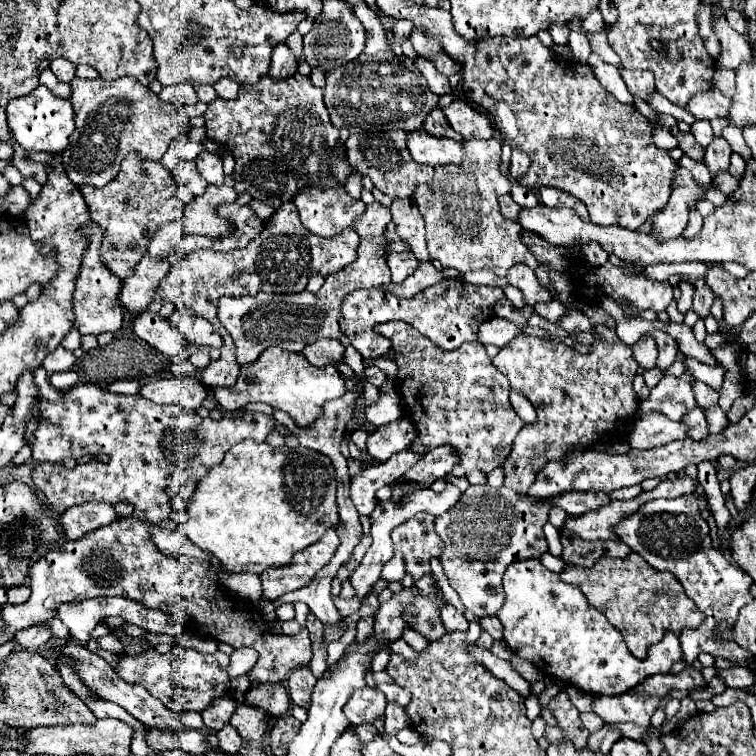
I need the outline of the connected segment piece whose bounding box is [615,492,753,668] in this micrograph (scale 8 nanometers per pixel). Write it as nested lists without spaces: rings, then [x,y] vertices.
[[[695,492],[677,498],[647,500],[639,506],[637,512],[627,514],[615,526],[615,534],[631,550],[641,554],[645,562],[649,562],[653,568],[675,574],[677,580],[683,584],[685,592],[691,596],[691,600],[699,606],[699,610],[705,612],[705,620],[697,628],[687,628],[679,636],[687,664],[693,664],[701,652],[711,652],[713,656],[723,656],[725,660],[751,668],[751,654],[747,650],[739,648],[735,642],[717,640],[715,636],[721,634],[717,630],[719,624],[733,626],[739,608],[753,600],[749,594],[753,578],[733,566],[721,552],[711,546],[709,524],[701,518],[703,510],[709,510],[707,496],[699,496]]]

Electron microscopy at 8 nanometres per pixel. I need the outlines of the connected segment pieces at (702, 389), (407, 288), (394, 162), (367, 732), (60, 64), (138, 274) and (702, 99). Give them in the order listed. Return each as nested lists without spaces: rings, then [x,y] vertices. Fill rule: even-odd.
[[[699,380],[693,382],[693,392],[695,392],[695,398],[697,398],[697,406],[703,408],[703,410],[715,406],[717,400],[719,400],[719,394],[711,386],[707,386],[707,384],[699,382]]]
[[[421,262],[419,270],[415,270],[415,274],[411,274],[405,282],[401,282],[401,284],[389,282],[387,286],[381,286],[381,288],[399,298],[413,298],[421,290],[437,284],[441,278],[443,278],[443,274],[439,270],[435,270],[435,266],[431,262]]]
[[[395,130],[395,132],[375,132],[369,136],[361,136],[361,134],[351,134],[345,142],[347,154],[349,154],[349,162],[351,166],[363,174],[369,176],[375,184],[375,188],[379,188],[383,194],[391,196],[391,198],[411,198],[411,194],[415,192],[417,186],[431,182],[433,178],[433,168],[431,166],[423,166],[417,164],[409,150],[407,150],[407,132],[403,130]]]
[[[363,724],[363,726],[351,726],[355,730],[355,738],[359,738],[359,744],[365,748],[371,740],[379,738],[379,730],[373,724]]]
[[[55,58],[51,62],[51,72],[61,80],[61,82],[71,82],[75,78],[75,66],[69,60]]]
[[[145,254],[139,264],[135,266],[133,276],[123,280],[123,288],[119,294],[119,300],[127,314],[135,316],[145,310],[149,300],[155,294],[155,288],[159,286],[161,278],[169,270],[169,260],[167,258],[151,258],[151,254]]]
[[[711,88],[705,94],[693,96],[685,109],[693,116],[697,116],[697,119],[711,120],[711,118],[727,116],[729,106],[731,106],[731,100],[725,98],[717,88]]]

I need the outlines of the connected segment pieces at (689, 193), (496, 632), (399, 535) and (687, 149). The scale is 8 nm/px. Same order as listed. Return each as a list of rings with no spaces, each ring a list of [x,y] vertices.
[[[683,168],[677,170],[675,182],[671,184],[671,198],[667,206],[653,216],[651,236],[659,238],[659,242],[667,242],[671,238],[679,238],[683,228],[687,226],[687,210],[691,204],[697,204],[699,198],[705,196],[705,190],[693,182],[693,178]]]
[[[485,616],[485,618],[479,620],[479,624],[481,624],[481,628],[487,630],[495,640],[501,638],[501,622],[499,622],[497,616]]]
[[[415,514],[415,518],[397,526],[391,534],[393,548],[405,556],[405,572],[417,582],[425,576],[431,566],[431,558],[439,558],[443,552],[443,542],[435,534],[435,516],[433,514]]]
[[[673,126],[671,132],[673,132],[673,136],[677,136],[677,140],[679,140],[679,148],[683,150],[683,154],[687,154],[689,158],[693,158],[693,160],[697,160],[697,162],[703,162],[705,148],[693,138],[691,132],[681,132],[677,126]]]

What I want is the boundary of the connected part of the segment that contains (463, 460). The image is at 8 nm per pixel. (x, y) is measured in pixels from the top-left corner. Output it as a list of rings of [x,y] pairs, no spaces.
[[[403,320],[375,324],[375,332],[385,336],[391,342],[389,358],[399,368],[393,382],[403,398],[405,416],[417,430],[417,438],[411,444],[411,452],[423,454],[435,446],[449,444],[449,446],[455,446],[455,452],[459,454],[459,462],[455,464],[453,476],[465,476],[469,470],[481,470],[481,472],[495,470],[503,462],[503,458],[511,452],[511,444],[525,424],[515,414],[515,410],[509,402],[507,378],[499,370],[495,370],[483,344],[465,342],[457,350],[447,352],[447,350],[441,350],[439,346],[435,346],[429,338],[419,334],[411,324],[407,324]]]

